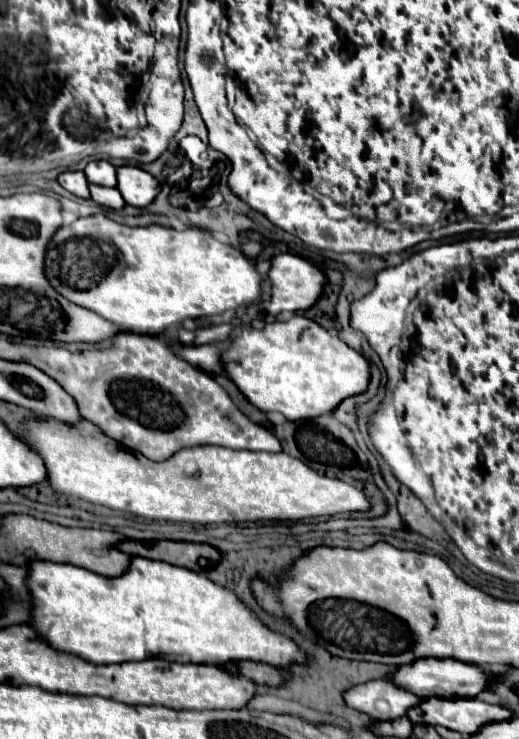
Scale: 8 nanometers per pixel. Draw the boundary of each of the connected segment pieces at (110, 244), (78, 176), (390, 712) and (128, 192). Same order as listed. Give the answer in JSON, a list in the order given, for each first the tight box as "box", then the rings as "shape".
[{"box":[45,214,261,334],"shape":[[[103,214],[79,218],[69,226],[61,226],[51,236],[45,250],[45,276],[57,294],[69,302],[99,314],[119,326],[121,332],[133,334],[155,334],[179,326],[185,318],[213,316],[261,300],[261,278],[237,248],[223,244],[209,234],[205,236],[205,232],[199,230],[179,232],[155,224],[147,228],[129,228]]]},{"box":[59,172,89,198],"shape":[[[63,172],[59,174],[59,184],[79,198],[89,198],[89,182],[83,172]]]},{"box":[343,678,421,720],"shape":[[[385,678],[351,686],[343,692],[343,700],[347,706],[365,712],[377,720],[401,718],[409,708],[421,702],[421,698]]]},{"box":[117,166,159,208],"shape":[[[139,166],[117,168],[117,190],[131,206],[145,208],[159,194],[159,182]]]}]

